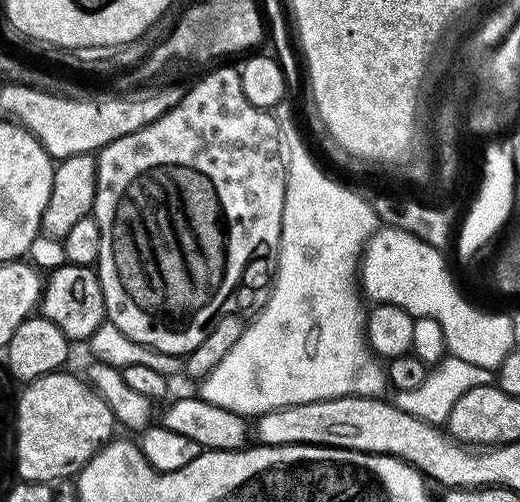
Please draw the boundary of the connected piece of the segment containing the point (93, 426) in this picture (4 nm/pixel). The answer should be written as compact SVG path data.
M80 375L67 376L54 376L48 377L47 380L41 380L39 384L35 384L30 388L30 392L26 393L25 400L22 401L21 408L21 470L25 473L25 482L32 482L35 484L48 484L55 480L64 480L66 478L76 477L81 468L97 453L97 449L102 444L106 443L114 435L113 428L115 429L115 421L111 410L107 406L107 402L94 390L88 383L85 384L80 380Z

